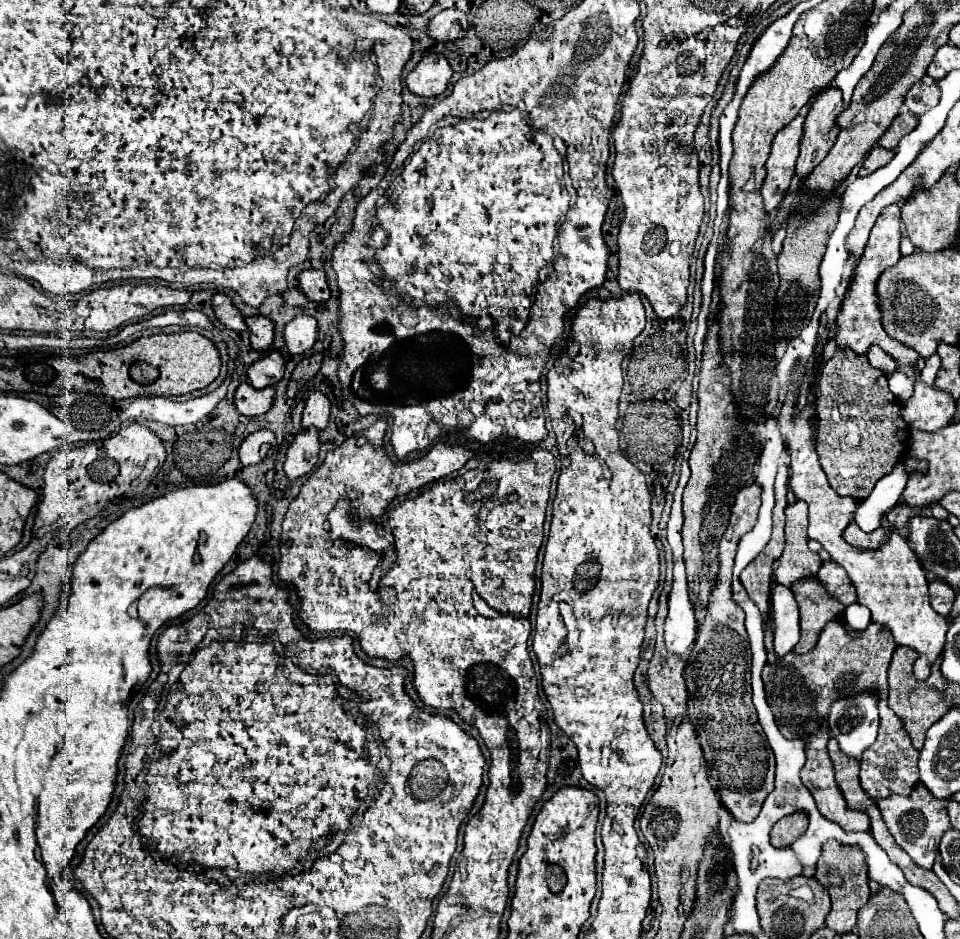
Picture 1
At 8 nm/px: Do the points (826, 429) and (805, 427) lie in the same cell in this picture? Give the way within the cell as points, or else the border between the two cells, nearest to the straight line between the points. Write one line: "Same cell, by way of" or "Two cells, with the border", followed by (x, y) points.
Two cells, with the border (820, 365), (822, 370), (815, 408), (817, 413), (816, 449), (821, 468), (825, 471), (831, 488), (837, 494), (864, 499)

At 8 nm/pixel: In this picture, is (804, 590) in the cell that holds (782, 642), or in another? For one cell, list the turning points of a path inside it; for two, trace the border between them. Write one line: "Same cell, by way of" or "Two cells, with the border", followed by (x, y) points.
Two cells, with the border (790, 587), (791, 592), (794, 594), (795, 600), (797, 601), (800, 612), (800, 640), (799, 642), (797, 642), (797, 645), (793, 648), (793, 651)

